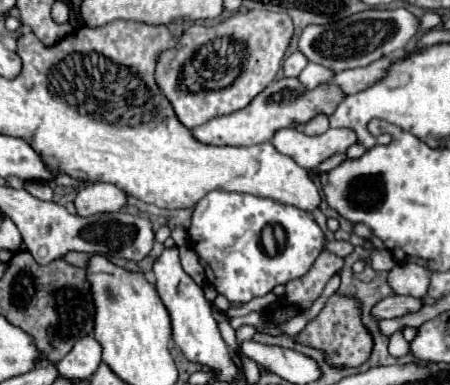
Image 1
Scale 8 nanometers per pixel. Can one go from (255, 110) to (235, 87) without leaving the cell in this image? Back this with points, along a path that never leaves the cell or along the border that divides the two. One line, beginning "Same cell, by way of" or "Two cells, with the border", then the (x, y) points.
Two cells, with the border (197, 127), (214, 117), (228, 115), (228, 113), (244, 109), (258, 93), (261, 93), (273, 80), (279, 77)

